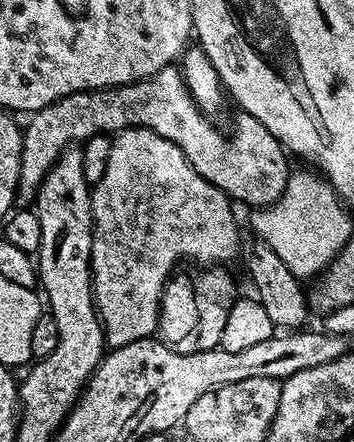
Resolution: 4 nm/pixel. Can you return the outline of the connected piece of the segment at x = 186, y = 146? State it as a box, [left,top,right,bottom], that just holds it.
[18,65,293,209]

